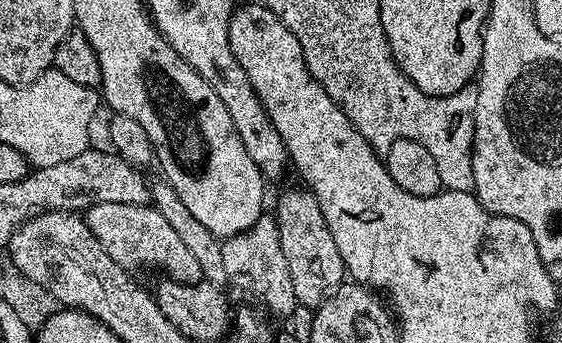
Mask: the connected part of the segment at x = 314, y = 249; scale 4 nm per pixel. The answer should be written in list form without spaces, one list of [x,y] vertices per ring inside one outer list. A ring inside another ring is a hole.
[[[298,186],[283,193],[277,200],[275,215],[283,254],[287,257],[287,266],[291,266],[291,283],[295,285],[298,305],[316,310],[336,288],[346,283],[347,273],[343,258],[339,258],[339,246],[335,246],[335,238],[331,238],[319,202],[304,187]]]

